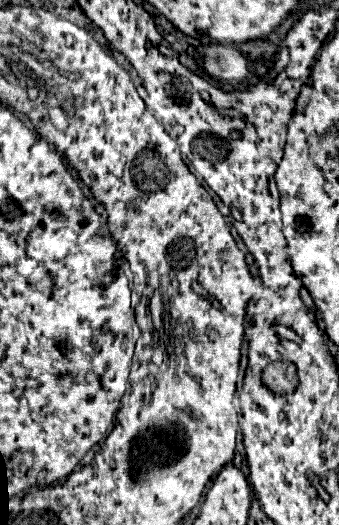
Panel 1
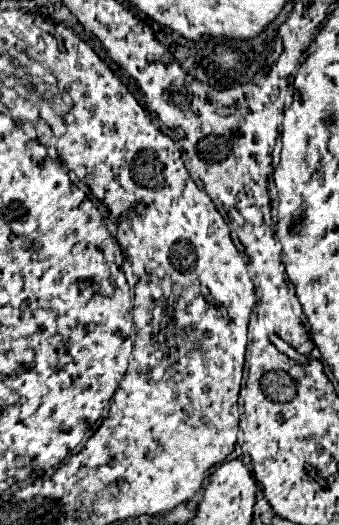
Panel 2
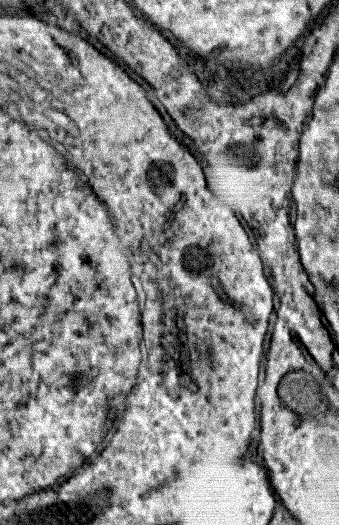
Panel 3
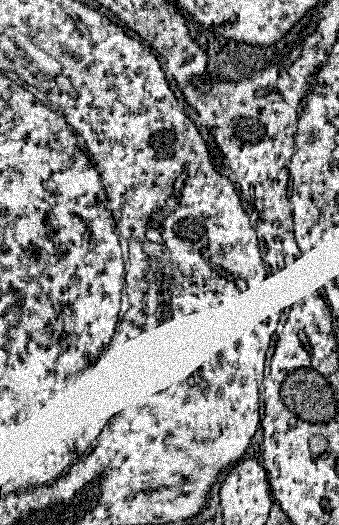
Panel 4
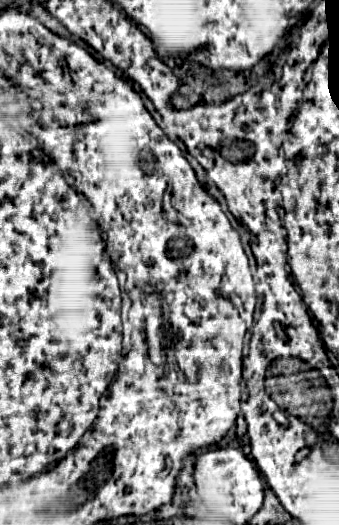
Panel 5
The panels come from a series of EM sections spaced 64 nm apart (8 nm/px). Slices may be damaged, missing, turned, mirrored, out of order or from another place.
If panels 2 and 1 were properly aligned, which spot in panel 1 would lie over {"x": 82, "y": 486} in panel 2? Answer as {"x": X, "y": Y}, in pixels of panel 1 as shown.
{"x": 89, "y": 500}

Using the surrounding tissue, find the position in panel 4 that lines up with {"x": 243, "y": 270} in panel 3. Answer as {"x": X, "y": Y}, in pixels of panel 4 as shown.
{"x": 239, "y": 244}

